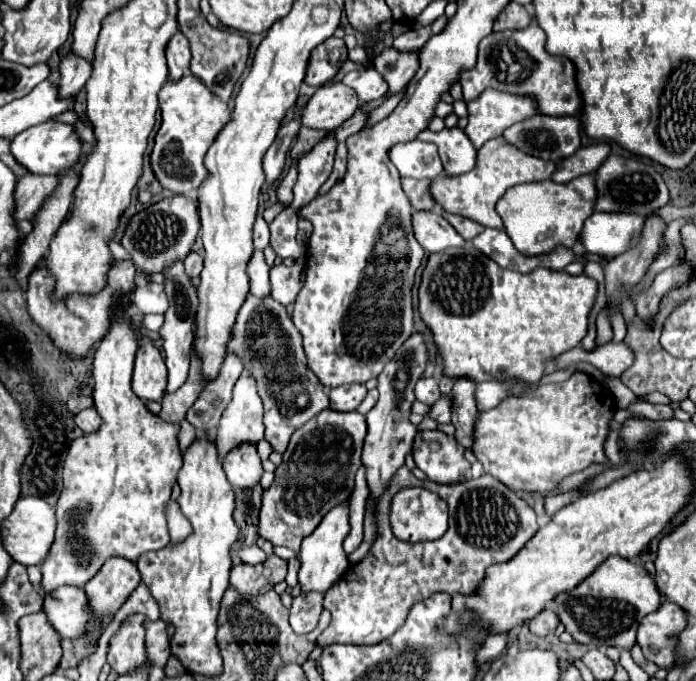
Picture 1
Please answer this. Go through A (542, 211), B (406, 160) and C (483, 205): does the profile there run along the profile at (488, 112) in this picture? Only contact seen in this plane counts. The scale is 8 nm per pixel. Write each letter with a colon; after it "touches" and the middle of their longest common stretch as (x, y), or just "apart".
A: apart
B: apart
C: touches (488, 140)

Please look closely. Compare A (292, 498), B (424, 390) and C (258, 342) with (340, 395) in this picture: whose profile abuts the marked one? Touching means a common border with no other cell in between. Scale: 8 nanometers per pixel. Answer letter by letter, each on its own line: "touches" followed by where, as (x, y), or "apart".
A: touches (341, 410)
B: apart
C: touches (327, 397)

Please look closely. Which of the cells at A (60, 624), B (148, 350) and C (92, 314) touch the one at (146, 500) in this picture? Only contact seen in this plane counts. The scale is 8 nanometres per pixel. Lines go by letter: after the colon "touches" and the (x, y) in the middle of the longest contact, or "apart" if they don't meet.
A: touches (63, 585)
B: touches (131, 377)
C: touches (107, 330)

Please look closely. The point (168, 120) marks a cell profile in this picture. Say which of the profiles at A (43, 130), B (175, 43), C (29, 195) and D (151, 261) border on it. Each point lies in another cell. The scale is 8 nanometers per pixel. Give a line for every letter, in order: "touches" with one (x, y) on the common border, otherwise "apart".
A: apart
B: touches (179, 79)
C: apart
D: touches (184, 194)

